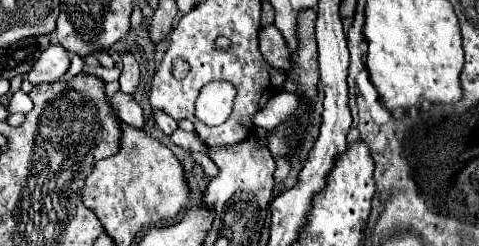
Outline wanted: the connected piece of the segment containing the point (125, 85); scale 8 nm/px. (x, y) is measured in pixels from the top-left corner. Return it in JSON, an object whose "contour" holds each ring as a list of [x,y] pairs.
{"contour":[[[123,54],[123,70],[119,76],[119,84],[125,94],[133,94],[139,84],[139,64],[135,62],[133,54]]]}

